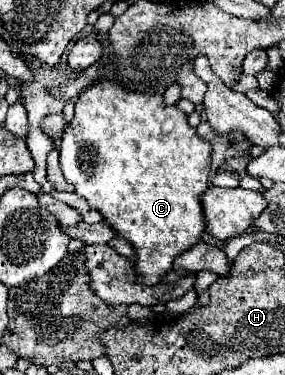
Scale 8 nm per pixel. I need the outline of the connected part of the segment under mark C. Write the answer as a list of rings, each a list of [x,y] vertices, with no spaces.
[[[97,80],[93,86],[85,88],[79,94],[79,100],[75,102],[75,116],[69,122],[69,126],[63,130],[61,136],[61,170],[63,176],[69,184],[75,186],[75,194],[83,196],[91,208],[99,210],[105,218],[105,222],[125,240],[129,240],[135,248],[137,260],[135,260],[135,270],[137,270],[137,282],[147,282],[147,284],[157,284],[161,282],[161,278],[171,270],[171,264],[177,256],[181,256],[185,250],[189,250],[191,246],[195,246],[201,240],[201,234],[205,232],[205,216],[203,216],[203,208],[201,208],[201,194],[209,188],[209,166],[211,166],[211,144],[203,138],[197,136],[195,128],[189,126],[187,116],[173,104],[173,106],[165,106],[163,102],[163,94],[149,94],[149,92],[131,92],[125,90],[121,84],[111,82],[111,80]]]

